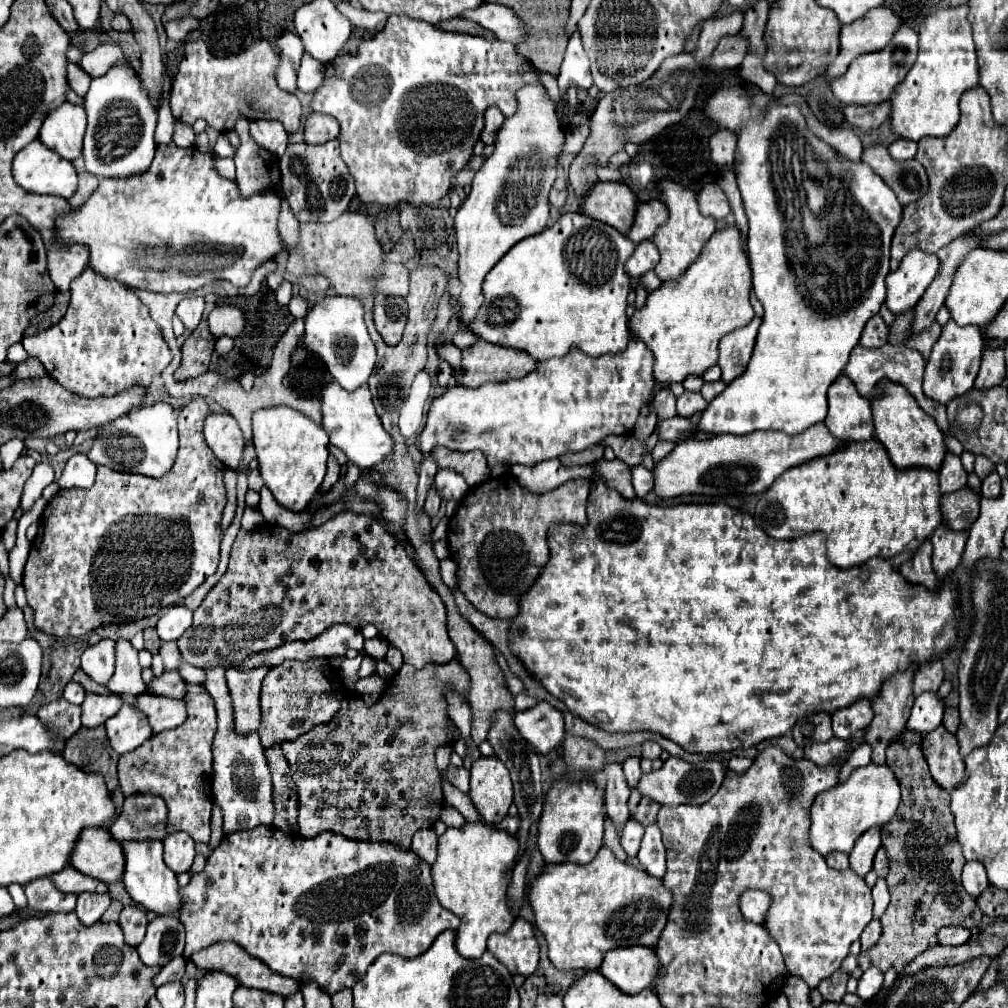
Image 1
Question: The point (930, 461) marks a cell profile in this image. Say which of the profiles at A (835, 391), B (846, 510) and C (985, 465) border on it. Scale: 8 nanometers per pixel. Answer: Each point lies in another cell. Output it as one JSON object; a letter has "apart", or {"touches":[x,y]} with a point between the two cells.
{"A":{"touches":[872,418]},"B":{"touches":[896,466]},"C":"apart"}

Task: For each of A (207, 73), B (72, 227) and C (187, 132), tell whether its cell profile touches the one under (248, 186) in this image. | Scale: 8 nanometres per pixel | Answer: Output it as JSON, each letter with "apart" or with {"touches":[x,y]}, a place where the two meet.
{"A":{"touches":[238,117]},"B":{"touches":[255,192]},"C":"apart"}

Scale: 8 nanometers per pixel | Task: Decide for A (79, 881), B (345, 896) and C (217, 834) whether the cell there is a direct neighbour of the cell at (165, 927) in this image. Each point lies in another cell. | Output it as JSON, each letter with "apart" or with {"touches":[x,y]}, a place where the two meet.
{"A":"apart","B":{"touches":[185,934]},"C":"apart"}

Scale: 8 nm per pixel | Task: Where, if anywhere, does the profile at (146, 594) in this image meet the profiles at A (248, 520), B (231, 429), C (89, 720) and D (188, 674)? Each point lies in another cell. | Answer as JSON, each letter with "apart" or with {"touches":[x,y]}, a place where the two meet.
{"A":"apart","B":{"touches":[209,444]},"C":"apart","D":"apart"}

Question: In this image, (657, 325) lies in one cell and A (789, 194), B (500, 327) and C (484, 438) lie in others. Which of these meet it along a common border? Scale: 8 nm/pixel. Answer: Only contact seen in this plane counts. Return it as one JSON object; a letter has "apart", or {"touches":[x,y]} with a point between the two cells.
{"A":{"touches":[750,270]},"B":{"touches":[628,328]},"C":{"touches":[652,356]}}

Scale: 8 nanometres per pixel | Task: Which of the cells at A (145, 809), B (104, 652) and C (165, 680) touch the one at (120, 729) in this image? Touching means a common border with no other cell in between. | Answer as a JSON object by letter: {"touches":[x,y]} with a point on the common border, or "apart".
{"A":"apart","B":"apart","C":"apart"}

